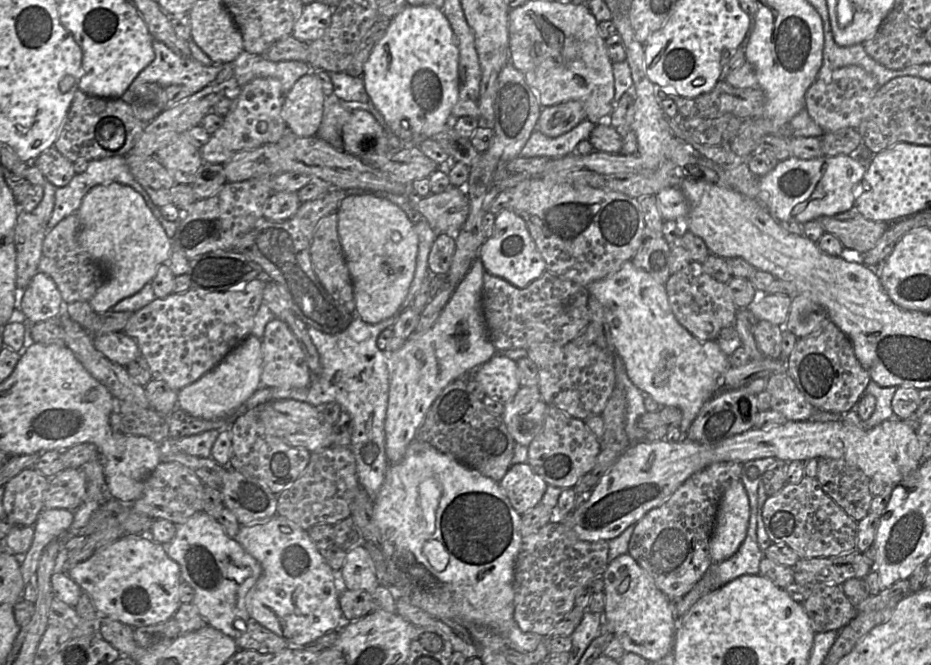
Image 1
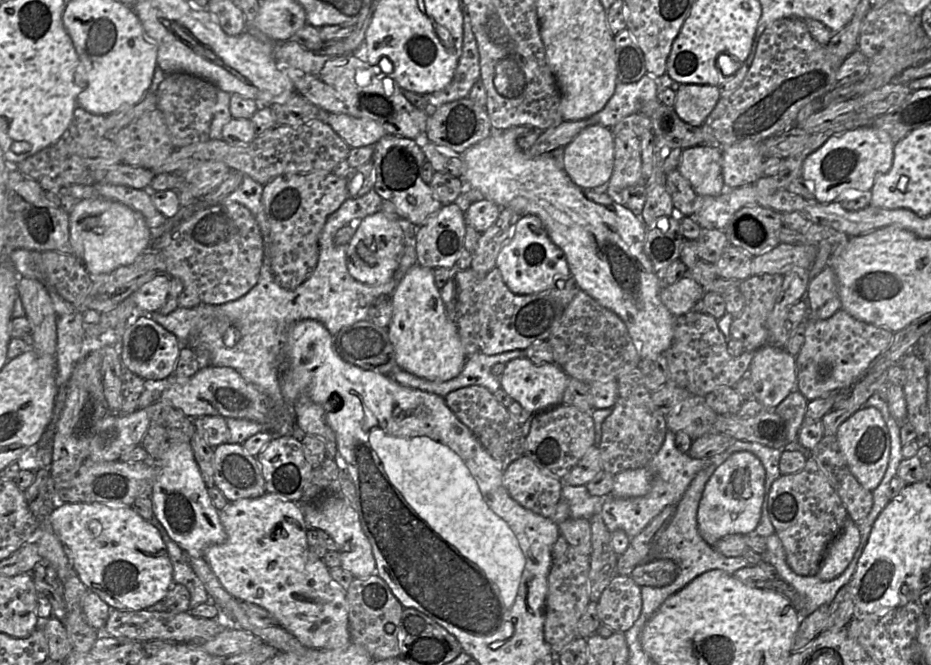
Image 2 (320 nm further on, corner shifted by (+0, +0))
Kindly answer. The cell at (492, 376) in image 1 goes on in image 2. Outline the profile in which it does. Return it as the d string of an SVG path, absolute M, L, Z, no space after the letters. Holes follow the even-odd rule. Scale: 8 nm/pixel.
M526 357L515 358L506 363L500 376L500 388L528 413L536 414L563 404L564 391L570 379L555 363L536 365Z

